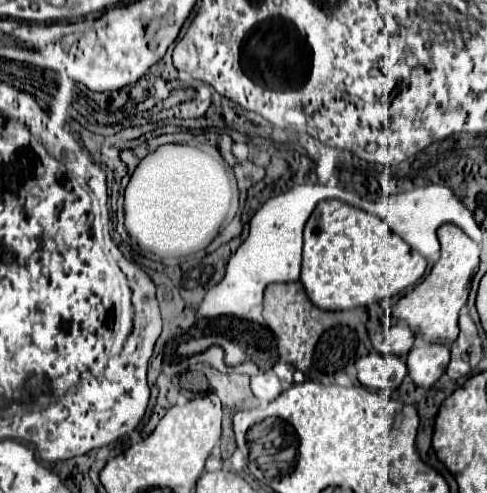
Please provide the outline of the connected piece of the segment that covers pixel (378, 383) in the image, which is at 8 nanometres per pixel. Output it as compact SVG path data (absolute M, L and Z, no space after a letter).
M371 351L369 355L361 357L357 363L357 379L363 387L375 391L389 391L397 389L407 375L407 365L395 355L381 355Z

